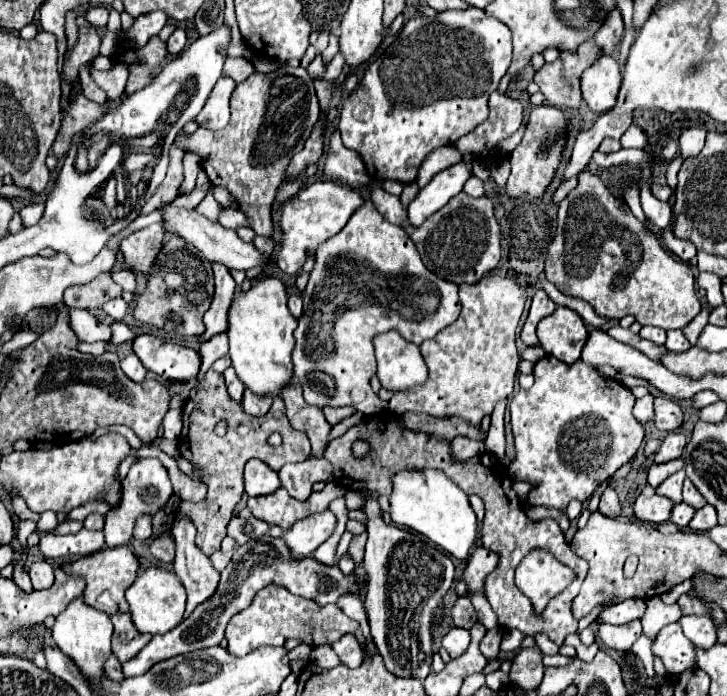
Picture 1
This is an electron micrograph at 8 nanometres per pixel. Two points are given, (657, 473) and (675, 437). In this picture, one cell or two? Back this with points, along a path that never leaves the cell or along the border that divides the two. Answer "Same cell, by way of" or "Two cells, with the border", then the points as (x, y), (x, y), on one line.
Two cells, with the border (655, 463), (664, 464), (665, 462), (670, 462), (671, 460), (681, 458)

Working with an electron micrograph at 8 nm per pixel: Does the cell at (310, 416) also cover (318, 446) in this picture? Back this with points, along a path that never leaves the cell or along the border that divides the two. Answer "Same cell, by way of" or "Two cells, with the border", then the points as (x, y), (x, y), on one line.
Same cell, by way of (311, 430)

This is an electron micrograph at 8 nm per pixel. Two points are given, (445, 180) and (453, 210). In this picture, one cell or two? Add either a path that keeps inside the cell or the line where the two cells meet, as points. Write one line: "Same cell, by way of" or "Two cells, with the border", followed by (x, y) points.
Two cells, with the border (408, 208), (409, 220), (415, 226), (420, 226), (429, 216), (441, 210), (449, 200), (452, 200), (463, 191)

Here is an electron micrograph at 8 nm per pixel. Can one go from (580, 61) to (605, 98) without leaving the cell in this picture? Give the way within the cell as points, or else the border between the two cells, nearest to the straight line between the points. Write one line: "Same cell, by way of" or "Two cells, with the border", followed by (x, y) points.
Two cells, with the border (583, 106), (582, 90), (580, 89), (581, 76), (583, 75), (583, 72), (586, 72), (587, 68), (590, 68), (604, 53)

